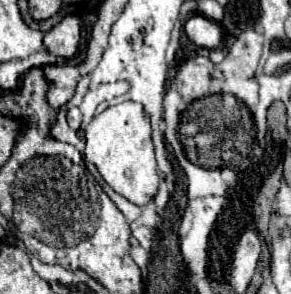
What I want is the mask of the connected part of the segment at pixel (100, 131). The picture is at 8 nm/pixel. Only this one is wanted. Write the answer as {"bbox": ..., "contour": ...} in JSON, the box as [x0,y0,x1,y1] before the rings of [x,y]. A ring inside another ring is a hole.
{"bbox":[85,101,159,207],"contour":[[[123,101],[107,107],[85,127],[85,161],[91,161],[105,183],[131,203],[143,207],[157,195],[159,175],[153,153],[151,123],[141,103]]]}

